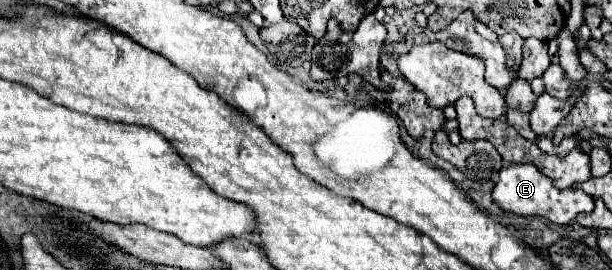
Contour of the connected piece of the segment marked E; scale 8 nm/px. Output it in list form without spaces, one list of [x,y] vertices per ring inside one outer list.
[[[512,164],[508,168],[504,166],[500,172],[500,180],[494,186],[492,198],[506,212],[520,214],[520,216],[544,216],[556,224],[568,224],[578,214],[582,212],[590,214],[594,210],[594,198],[588,196],[584,190],[574,190],[574,188],[558,190],[554,188],[552,180],[542,176],[538,168],[534,168],[532,164]]]

